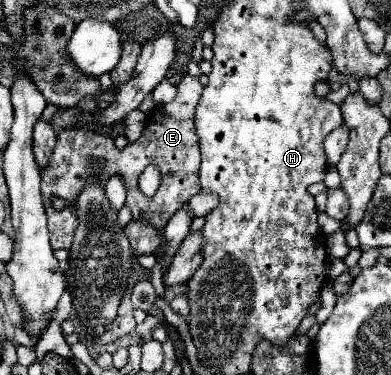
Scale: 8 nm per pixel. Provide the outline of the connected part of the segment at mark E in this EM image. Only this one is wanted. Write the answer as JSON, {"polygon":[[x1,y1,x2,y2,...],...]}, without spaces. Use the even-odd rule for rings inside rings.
{"polygon":[[186,74,182,82,178,84,178,94,172,102,164,104,162,108,154,110,150,116,150,122,146,124,142,138,138,144,128,144,124,150,118,150,112,144,112,138,104,138,102,134,96,132,86,132,86,130,62,130,58,134,58,142,52,154,52,162,48,168,42,170,42,198,46,206,46,216,48,216,48,230,50,230,50,244,54,250,64,248,70,250,74,230,76,230,76,216,74,208,62,208,56,210,52,206,52,198,62,198,68,202,76,200,76,194,84,188,84,178,88,178,88,166,92,160,102,162,104,174,100,174,100,182,108,182,112,174,120,174,126,182,128,188,128,198,126,206,132,210,132,218,140,218,162,230,170,216,186,204,194,194,200,192,200,180,198,180,198,168,200,168,200,146,198,146,198,136,194,130,194,112,200,102,204,86,200,84,198,78],[156,164,162,168,162,186,156,192,156,196,146,198,138,190,138,176,144,172,146,166]]}

